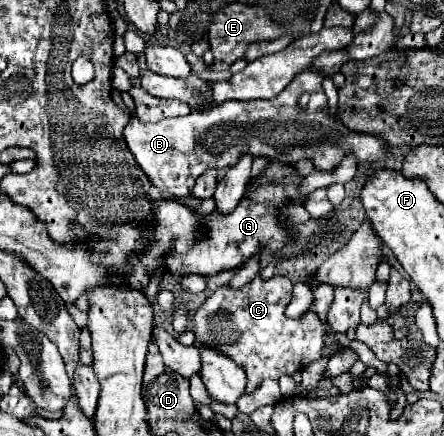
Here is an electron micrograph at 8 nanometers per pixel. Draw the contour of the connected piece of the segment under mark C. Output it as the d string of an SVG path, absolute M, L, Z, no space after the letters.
M257 274L241 288L221 286L193 314L191 332L195 334L195 344L213 348L235 360L247 372L247 392L253 392L265 378L277 380L283 374L291 376L323 358L325 330L317 314L307 312L299 320L285 316L291 290L293 284L285 276L263 280Z

